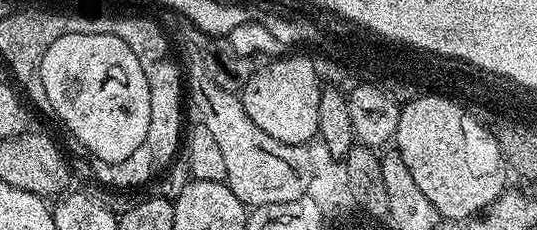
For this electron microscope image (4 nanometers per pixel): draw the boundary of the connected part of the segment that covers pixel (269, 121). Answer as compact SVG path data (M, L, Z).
M276 57L268 66L260 65L245 84L245 112L258 128L287 145L303 146L319 133L319 74L307 58Z

